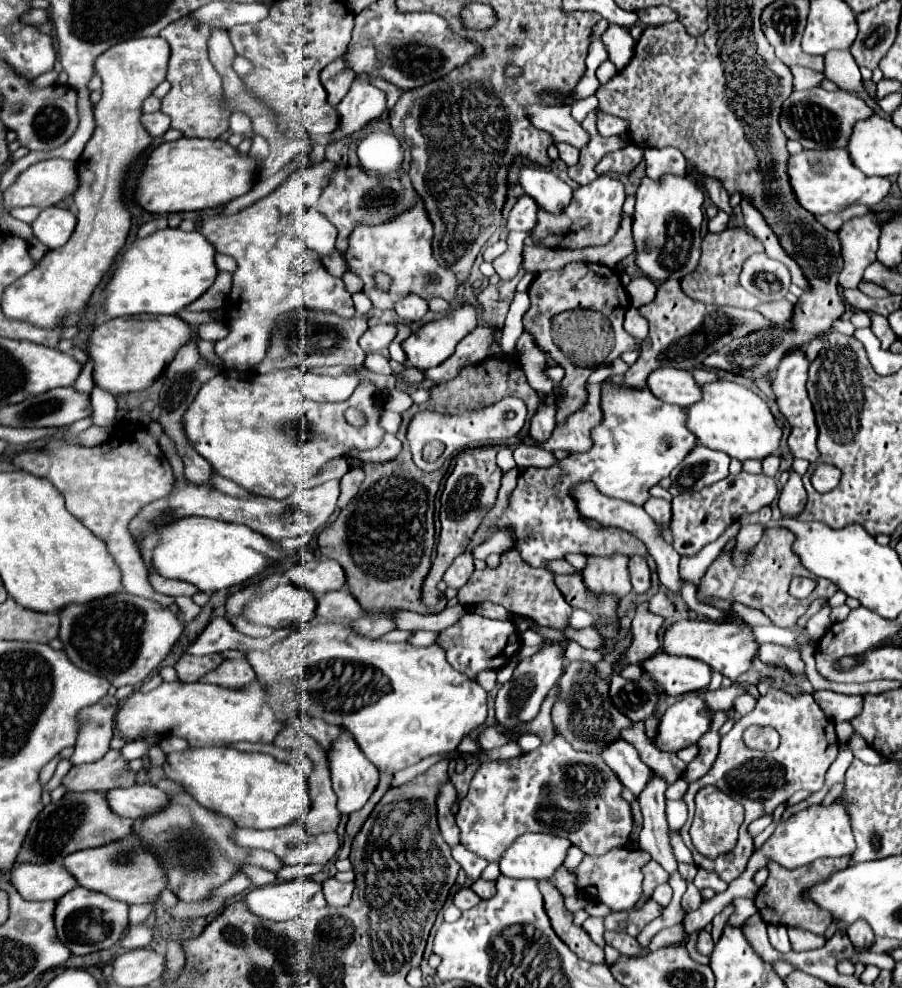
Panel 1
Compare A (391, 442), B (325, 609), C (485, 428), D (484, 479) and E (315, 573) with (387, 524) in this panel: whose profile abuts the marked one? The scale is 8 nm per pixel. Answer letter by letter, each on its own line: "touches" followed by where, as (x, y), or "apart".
A: touches (392, 458)
B: touches (355, 598)
C: touches (410, 452)
D: touches (427, 575)
E: touches (342, 569)

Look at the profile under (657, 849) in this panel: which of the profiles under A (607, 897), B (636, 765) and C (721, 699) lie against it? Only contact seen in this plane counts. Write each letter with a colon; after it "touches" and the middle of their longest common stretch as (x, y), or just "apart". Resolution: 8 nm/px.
A: touches (646, 851)
B: touches (646, 786)
C: apart

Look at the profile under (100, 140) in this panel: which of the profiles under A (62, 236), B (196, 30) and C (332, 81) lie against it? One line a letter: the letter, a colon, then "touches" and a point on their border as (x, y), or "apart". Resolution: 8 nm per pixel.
A: touches (73, 231)
B: touches (169, 55)
C: apart

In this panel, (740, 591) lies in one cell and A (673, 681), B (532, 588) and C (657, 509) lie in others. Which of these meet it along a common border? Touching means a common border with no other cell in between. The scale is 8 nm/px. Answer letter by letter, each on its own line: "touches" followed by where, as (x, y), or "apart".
A: apart
B: apart
C: apart

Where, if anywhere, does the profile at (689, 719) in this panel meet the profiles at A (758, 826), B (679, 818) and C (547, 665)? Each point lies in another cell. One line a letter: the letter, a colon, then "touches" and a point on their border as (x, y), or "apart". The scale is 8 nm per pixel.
A: apart
B: apart
C: apart

